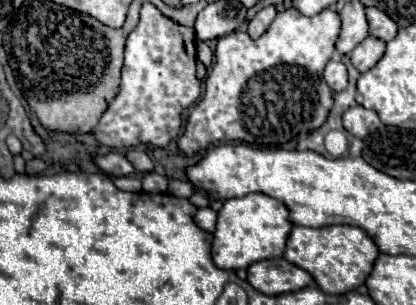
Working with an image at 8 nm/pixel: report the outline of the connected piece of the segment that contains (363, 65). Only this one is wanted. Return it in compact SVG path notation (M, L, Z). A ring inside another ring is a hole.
M368 36L362 44L358 44L352 50L350 60L352 60L354 68L362 74L362 72L370 70L384 56L384 50L386 50L386 42L374 38L374 36Z

